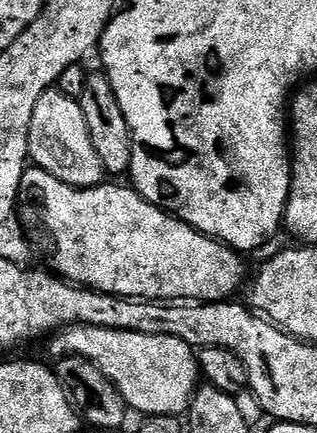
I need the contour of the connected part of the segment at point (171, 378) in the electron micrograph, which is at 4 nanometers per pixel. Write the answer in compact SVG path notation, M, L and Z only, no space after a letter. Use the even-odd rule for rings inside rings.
M70 326L52 335L48 339L47 345L49 345L50 359L75 357L91 360L107 376L107 380L111 380L115 384L115 388L119 388L126 407L130 411L138 410L141 416L184 415L188 411L193 393L196 392L199 385L199 369L194 347L166 334L147 336L143 332L127 332L111 328L95 328L94 326Z

